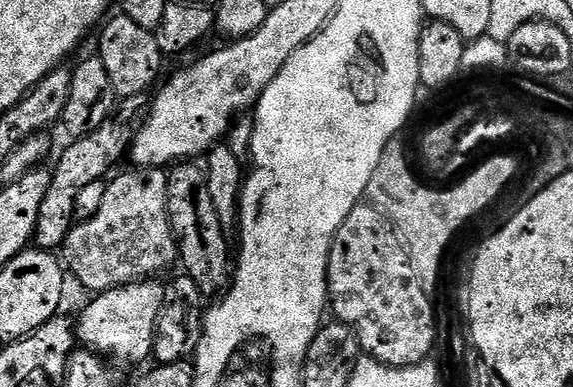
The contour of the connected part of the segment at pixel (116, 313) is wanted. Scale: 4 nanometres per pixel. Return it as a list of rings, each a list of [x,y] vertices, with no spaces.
[[[155,279],[133,281],[119,289],[108,289],[92,296],[95,298],[84,307],[79,321],[77,317],[78,344],[116,366],[139,365],[146,357],[150,358],[163,302],[164,286],[157,282]]]

